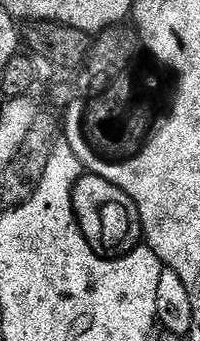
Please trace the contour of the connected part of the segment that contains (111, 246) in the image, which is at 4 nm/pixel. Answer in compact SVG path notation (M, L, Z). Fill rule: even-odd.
M90 172L84 173L74 183L71 203L81 232L95 253L103 255L104 258L122 258L140 245L143 225L139 222L137 208L133 200L129 200L129 196L121 192L121 188L109 184L109 180Z

